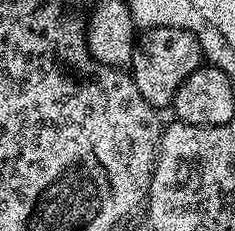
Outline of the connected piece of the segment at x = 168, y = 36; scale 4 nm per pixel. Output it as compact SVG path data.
M158 27L145 29L139 34L136 49L132 53L130 72L142 99L157 107L171 106L174 95L190 75L200 68L202 54L198 39L188 29L178 27Z

